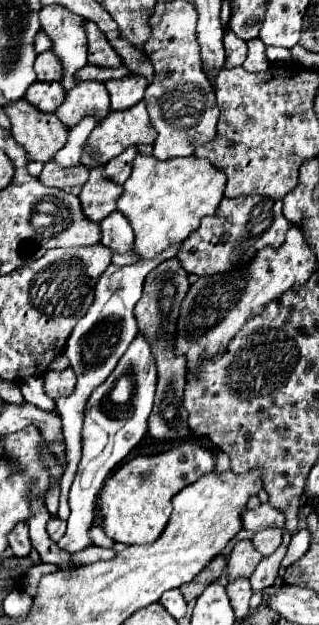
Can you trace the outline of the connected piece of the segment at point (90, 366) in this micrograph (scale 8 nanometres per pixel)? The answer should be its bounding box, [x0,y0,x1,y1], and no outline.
[55,245,179,521]

